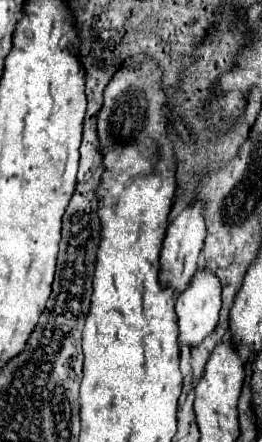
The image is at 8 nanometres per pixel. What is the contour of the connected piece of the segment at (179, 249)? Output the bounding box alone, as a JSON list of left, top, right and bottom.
[160,201,206,295]

